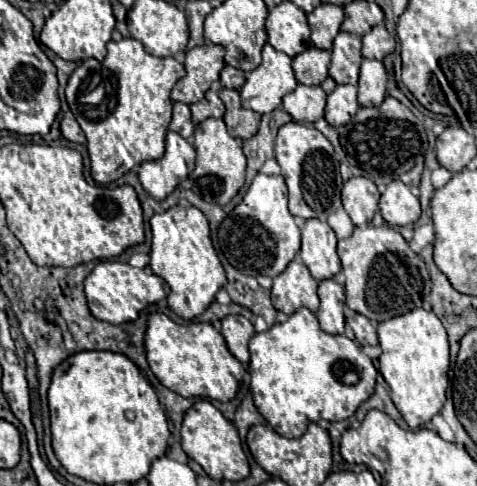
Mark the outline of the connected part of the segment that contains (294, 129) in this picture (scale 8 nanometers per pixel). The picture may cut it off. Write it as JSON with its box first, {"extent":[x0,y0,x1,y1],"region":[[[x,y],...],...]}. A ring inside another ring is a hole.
{"extent":[276,123,342,221],"region":[[[286,123],[280,127],[276,137],[276,160],[282,167],[282,177],[286,179],[290,193],[290,213],[302,219],[320,219],[326,221],[330,213],[342,207],[340,191],[340,163],[336,159],[334,147],[330,141],[314,127],[306,127],[304,123]]]}

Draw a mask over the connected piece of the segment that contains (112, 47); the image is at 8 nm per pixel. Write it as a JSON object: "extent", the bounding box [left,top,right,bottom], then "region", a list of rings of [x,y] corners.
{"extent":[66,37,184,183],"region":[[[132,37],[110,41],[104,61],[86,59],[70,75],[66,101],[86,135],[92,179],[96,183],[112,183],[136,163],[140,165],[164,155],[166,133],[172,121],[170,91],[182,77],[184,65],[180,61],[174,57],[152,57]]]}

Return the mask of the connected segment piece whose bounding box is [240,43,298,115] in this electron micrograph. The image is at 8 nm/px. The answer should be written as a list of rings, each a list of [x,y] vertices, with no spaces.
[[[266,43],[262,49],[260,67],[250,71],[244,87],[240,87],[242,107],[260,115],[270,113],[282,107],[282,97],[294,91],[296,85],[292,59]]]

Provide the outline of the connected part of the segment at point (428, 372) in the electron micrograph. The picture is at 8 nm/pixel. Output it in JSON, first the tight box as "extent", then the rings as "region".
{"extent":[378,307,450,429],"region":[[[420,307],[416,311],[410,311],[408,315],[398,315],[396,319],[380,323],[378,337],[382,349],[380,373],[390,387],[390,397],[410,429],[418,429],[434,415],[438,415],[446,401],[446,373],[450,369],[446,329],[434,313]]]}

